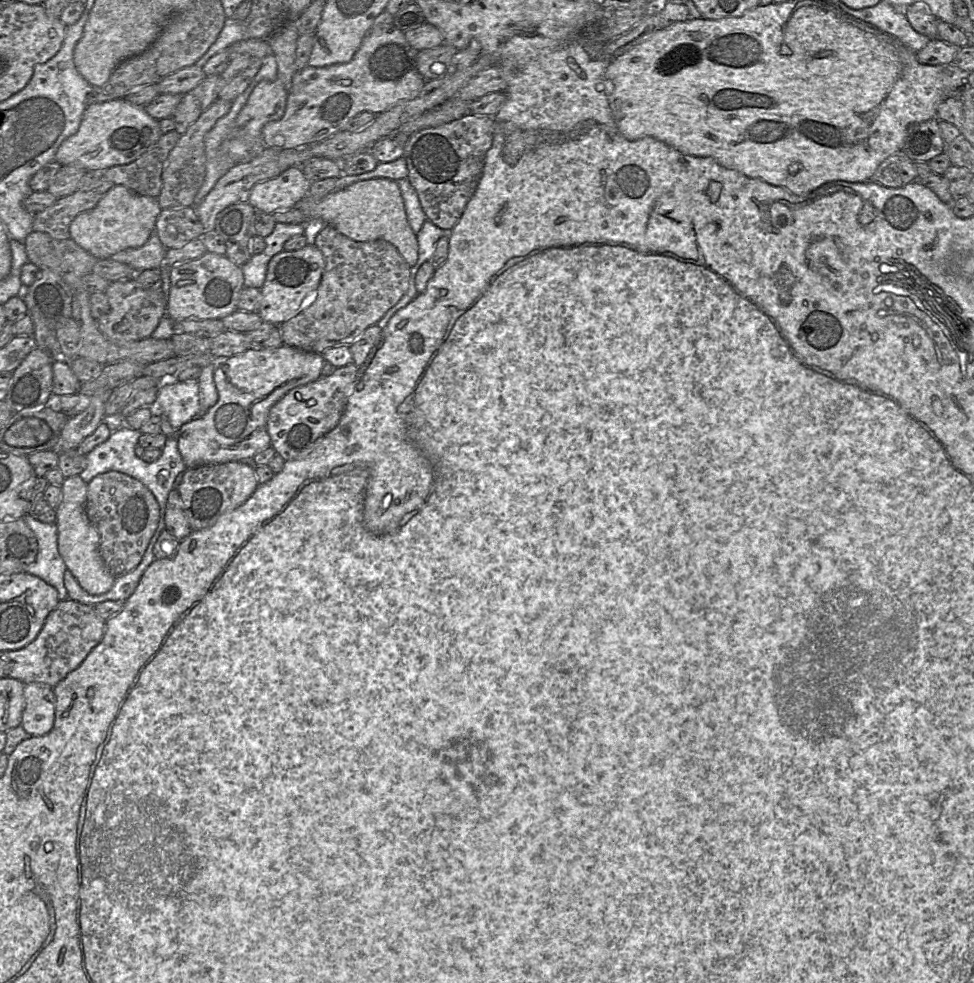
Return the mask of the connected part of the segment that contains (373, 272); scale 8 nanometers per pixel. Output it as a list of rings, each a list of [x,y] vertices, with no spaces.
[[[326,225],[318,233],[314,244],[325,260],[320,284],[311,301],[296,316],[280,325],[280,333],[283,345],[322,354],[332,347],[349,347],[368,327],[375,325],[407,291],[411,267],[391,243],[385,240],[354,241],[330,225]]]

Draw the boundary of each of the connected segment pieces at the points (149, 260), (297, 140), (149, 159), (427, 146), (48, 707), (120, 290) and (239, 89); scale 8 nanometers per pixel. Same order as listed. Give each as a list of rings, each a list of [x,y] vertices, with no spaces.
[[[153,232],[144,245],[127,248],[113,254],[110,258],[132,267],[136,272],[158,269],[163,263],[167,248],[163,246],[158,235]]]
[[[392,24],[388,28],[369,31],[348,63],[307,66],[296,71],[283,117],[262,128],[265,146],[283,150],[308,146],[343,130],[361,112],[377,115],[400,102],[416,98],[426,83],[416,69],[418,52],[409,45],[405,33]]]
[[[175,130],[162,134],[155,144],[131,163],[97,170],[87,170],[78,189],[74,193],[63,198],[57,198],[53,205],[33,215],[33,230],[35,232],[47,233],[57,240],[69,239],[70,225],[74,218],[78,214],[94,208],[99,200],[111,188],[117,185],[123,185],[137,194],[157,199],[162,187],[162,170],[164,163],[180,136]]]
[[[467,114],[441,126],[415,132],[404,145],[407,179],[417,192],[427,219],[440,229],[450,232],[473,196],[493,133],[493,117]]]
[[[36,682],[25,684],[24,698],[21,726],[31,736],[48,734],[55,722],[56,699],[53,688]]]
[[[134,277],[110,282],[105,294],[110,310],[97,320],[97,326],[105,338],[117,344],[128,344],[151,337],[160,320],[167,315],[168,298],[162,289],[145,289]]]
[[[242,39],[228,47],[228,54],[218,98],[233,101],[248,87],[272,49],[267,39]]]

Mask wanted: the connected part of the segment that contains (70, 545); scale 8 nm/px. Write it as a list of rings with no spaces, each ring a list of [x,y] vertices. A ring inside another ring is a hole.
[[[79,475],[64,479],[61,502],[56,508],[58,551],[80,586],[90,595],[102,595],[110,591],[116,577],[106,567],[100,555],[100,535],[86,513],[87,485]]]

